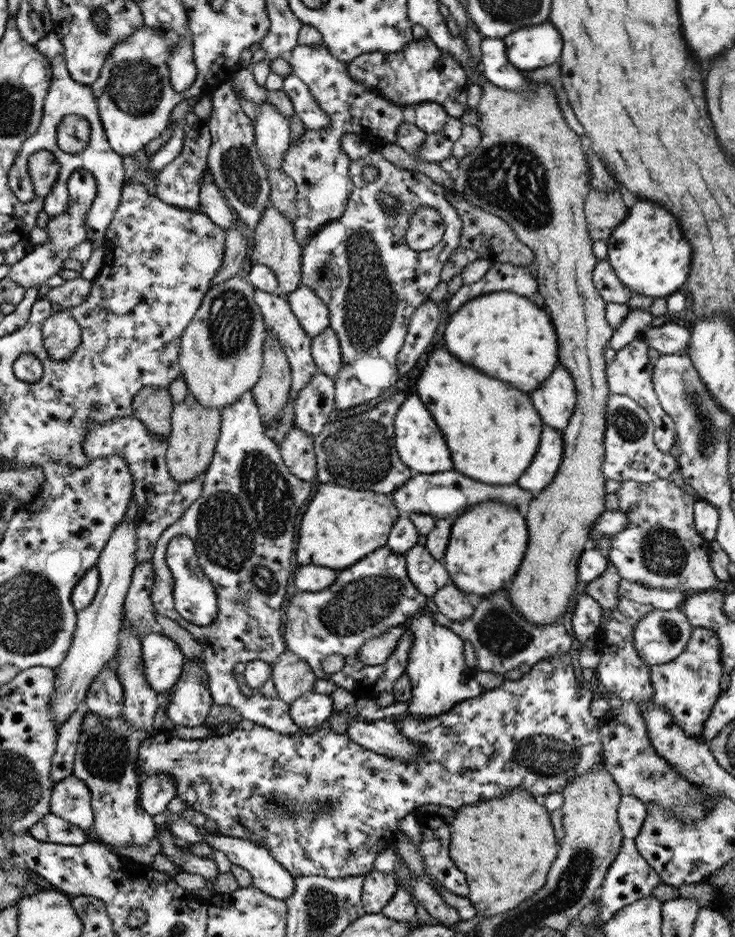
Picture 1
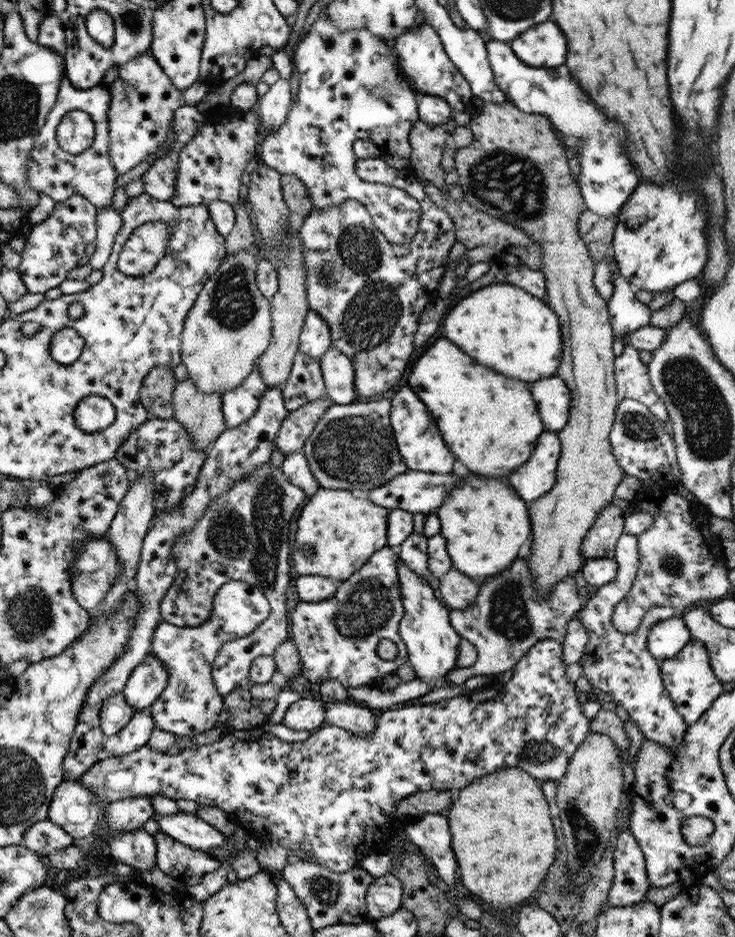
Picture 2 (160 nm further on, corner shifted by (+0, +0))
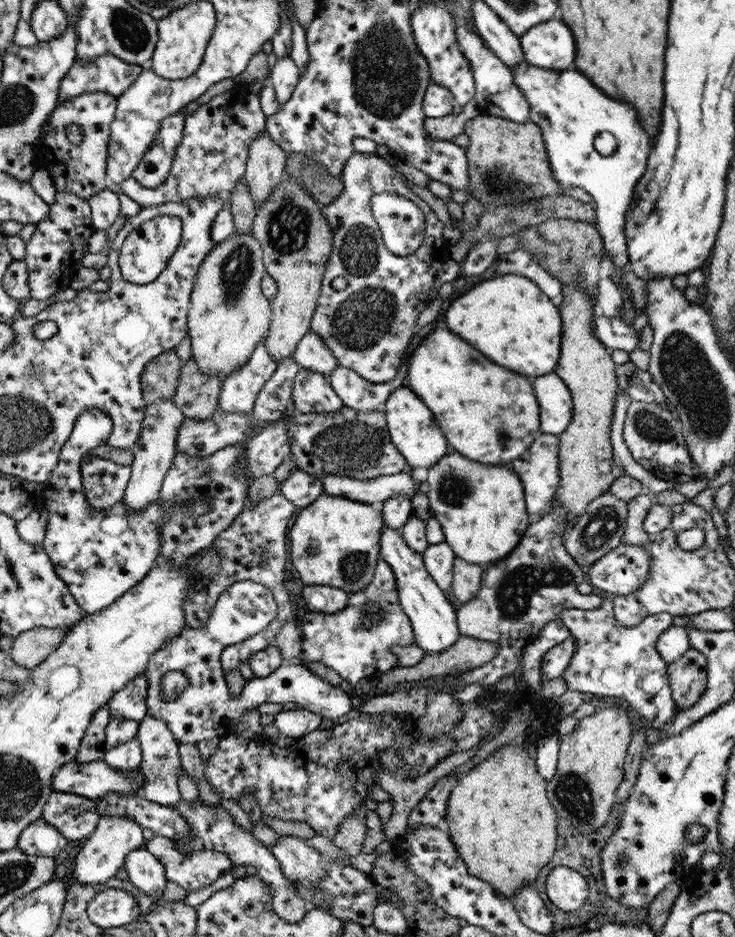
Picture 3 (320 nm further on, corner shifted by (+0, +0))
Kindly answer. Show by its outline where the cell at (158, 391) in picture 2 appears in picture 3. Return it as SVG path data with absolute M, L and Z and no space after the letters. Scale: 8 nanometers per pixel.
M175 349L167 350L147 364L142 374L143 399L148 406L155 405L162 398L173 400L179 385L183 360Z

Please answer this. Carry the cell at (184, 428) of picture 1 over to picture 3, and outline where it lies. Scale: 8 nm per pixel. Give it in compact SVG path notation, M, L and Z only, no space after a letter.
M190 357L181 368L173 401L186 416L206 419L218 410L221 391L222 380L216 375L202 372L195 358Z

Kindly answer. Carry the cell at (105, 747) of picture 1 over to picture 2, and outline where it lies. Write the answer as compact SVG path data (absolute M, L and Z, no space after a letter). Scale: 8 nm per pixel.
M142 828L125 830L119 834L105 836L110 846L110 857L114 863L128 864L137 871L140 878L147 870L158 865L158 845L154 836Z

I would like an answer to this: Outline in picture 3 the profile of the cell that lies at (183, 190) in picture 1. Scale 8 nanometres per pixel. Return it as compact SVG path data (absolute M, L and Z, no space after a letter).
M182 112L172 114L160 122L160 132L152 142L147 155L135 168L132 179L144 188L156 188L163 185L170 174L178 146L182 144L186 115Z

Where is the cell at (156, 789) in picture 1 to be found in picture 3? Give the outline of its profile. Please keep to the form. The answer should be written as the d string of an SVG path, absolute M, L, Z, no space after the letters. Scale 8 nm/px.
M102 816L94 832L84 840L84 846L76 855L74 880L80 885L96 885L115 877L125 866L125 858L129 852L145 843L142 827L129 816Z

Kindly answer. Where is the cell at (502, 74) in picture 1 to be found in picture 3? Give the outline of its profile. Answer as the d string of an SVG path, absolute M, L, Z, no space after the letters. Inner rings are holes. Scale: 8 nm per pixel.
M521 62L512 68L512 74L531 104L530 121L541 129L554 179L565 193L571 188L584 189L593 198L591 204L597 212L596 225L603 238L605 260L617 268L618 286L624 296L620 319L632 322L638 315L625 292L621 270L629 263L625 219L653 148L648 134L640 126L636 109L630 103L604 94L575 68L546 70ZM600 132L616 136L617 148L612 156L602 156L594 150L594 138Z

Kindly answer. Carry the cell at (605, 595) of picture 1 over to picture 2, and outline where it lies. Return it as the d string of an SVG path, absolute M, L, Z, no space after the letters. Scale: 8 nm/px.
M613 503L599 512L584 537L581 555L585 560L614 557L617 540L622 536L626 513Z

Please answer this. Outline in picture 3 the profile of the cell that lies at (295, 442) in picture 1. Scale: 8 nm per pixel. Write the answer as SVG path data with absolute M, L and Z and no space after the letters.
M298 467L280 484L280 489L281 494L300 511L324 493L322 481Z

